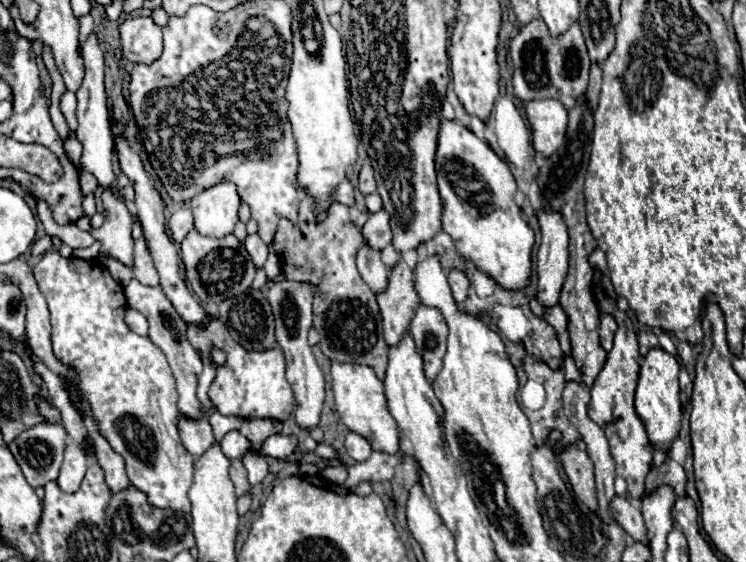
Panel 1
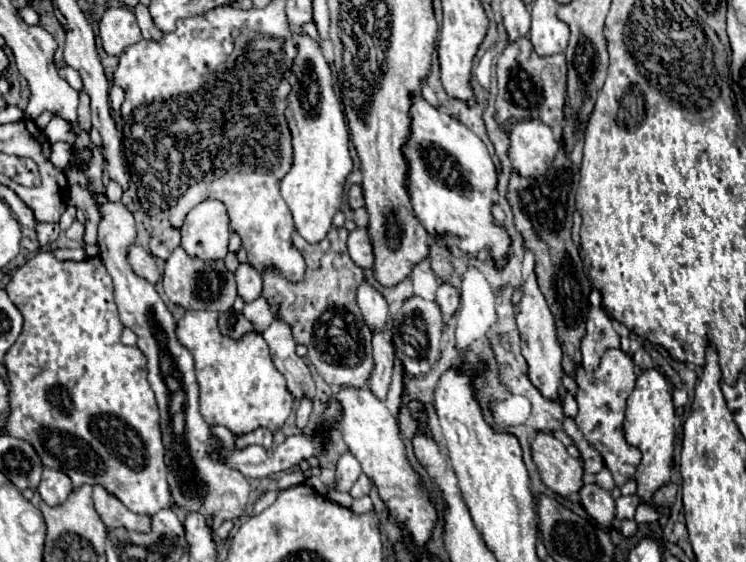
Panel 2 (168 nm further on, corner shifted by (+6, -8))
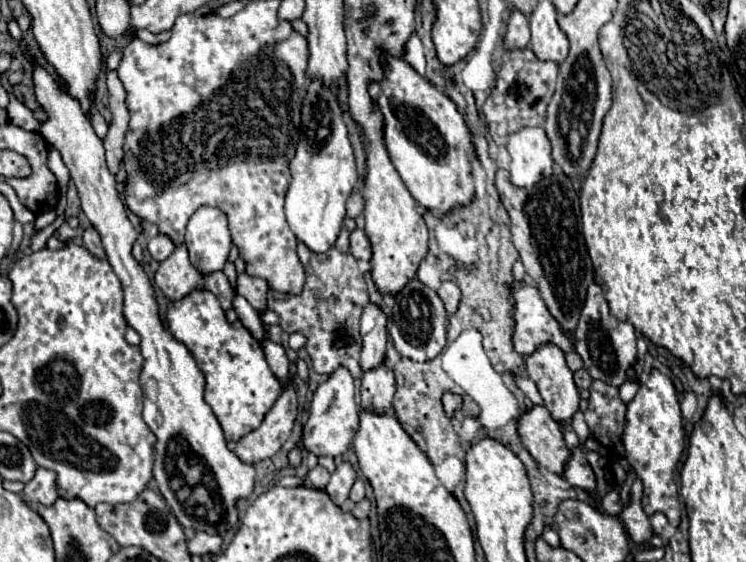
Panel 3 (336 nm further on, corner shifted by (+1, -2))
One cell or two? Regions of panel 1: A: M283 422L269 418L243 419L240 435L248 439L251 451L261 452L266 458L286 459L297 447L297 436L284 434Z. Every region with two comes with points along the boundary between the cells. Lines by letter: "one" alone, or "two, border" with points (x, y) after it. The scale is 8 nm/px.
A: two, border (283, 434), (270, 435), (263, 442), (260, 451)

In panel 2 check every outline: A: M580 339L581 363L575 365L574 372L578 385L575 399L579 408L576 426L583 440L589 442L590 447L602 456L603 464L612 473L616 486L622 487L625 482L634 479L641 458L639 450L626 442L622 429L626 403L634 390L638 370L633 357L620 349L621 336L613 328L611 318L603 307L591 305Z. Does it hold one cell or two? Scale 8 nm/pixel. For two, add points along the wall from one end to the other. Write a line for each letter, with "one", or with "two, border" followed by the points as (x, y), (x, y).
A: two, border (619, 349), (607, 350), (591, 371), (579, 364)

